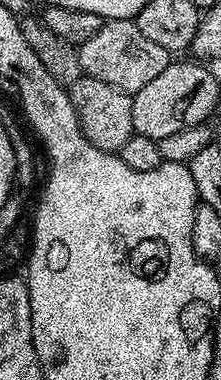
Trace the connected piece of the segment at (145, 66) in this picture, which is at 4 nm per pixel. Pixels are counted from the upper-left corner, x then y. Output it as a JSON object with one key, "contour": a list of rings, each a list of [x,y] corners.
{"contour":[[[134,19],[103,22],[100,33],[96,33],[96,37],[88,37],[88,41],[81,43],[77,52],[83,75],[90,75],[96,81],[104,81],[127,93],[144,89],[148,81],[164,73],[164,69],[172,62],[171,52],[155,45],[149,37],[144,37]]]}

